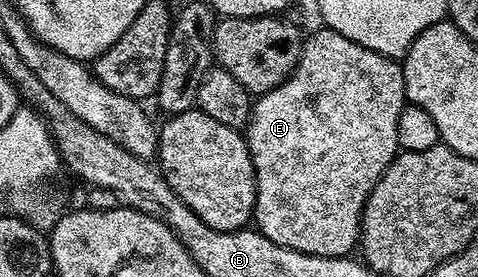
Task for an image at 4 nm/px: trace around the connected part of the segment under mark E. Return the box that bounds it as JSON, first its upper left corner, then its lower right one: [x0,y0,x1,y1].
[245,27,405,257]

